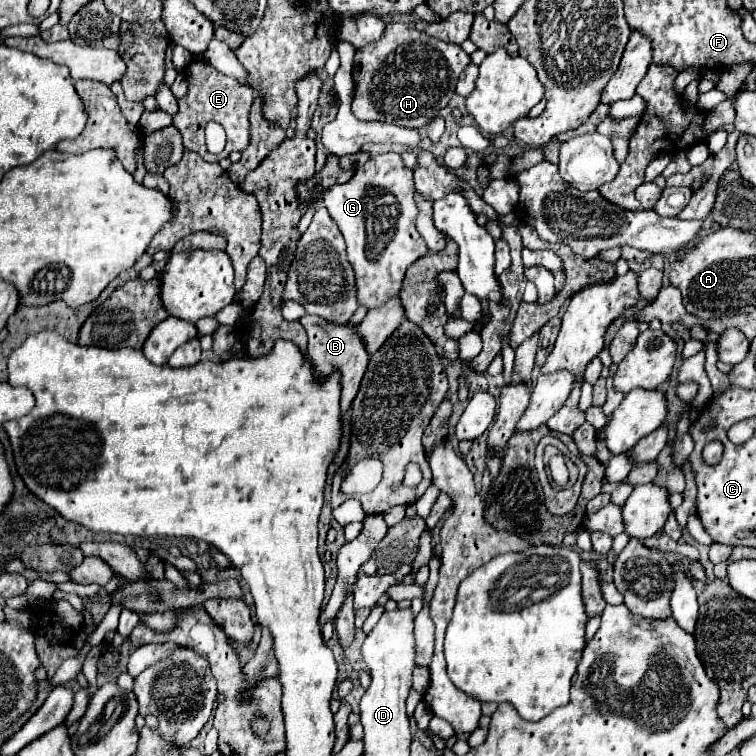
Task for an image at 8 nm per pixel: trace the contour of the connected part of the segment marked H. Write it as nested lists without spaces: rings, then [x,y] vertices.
[[[390,22],[380,40],[370,42],[364,48],[356,50],[354,56],[356,94],[352,102],[352,112],[358,120],[382,120],[406,128],[426,126],[430,120],[438,116],[442,108],[448,106],[450,98],[454,96],[458,76],[468,64],[470,64],[470,56],[458,44],[430,38],[424,30],[416,30],[402,22]]]

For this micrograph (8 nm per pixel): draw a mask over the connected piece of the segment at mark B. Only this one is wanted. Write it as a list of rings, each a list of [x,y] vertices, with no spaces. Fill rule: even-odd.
[[[312,314],[302,316],[300,322],[308,334],[308,354],[310,354],[310,360],[314,362],[316,374],[326,376],[326,374],[330,374],[332,368],[338,368],[342,372],[342,396],[344,396],[342,398],[342,412],[346,412],[358,392],[360,380],[362,380],[366,366],[370,362],[370,354],[366,350],[366,344],[362,342],[362,338],[358,336],[358,330],[356,330],[358,324],[346,322],[344,326],[338,326],[336,322],[326,322],[326,320],[320,320],[318,316],[312,316]],[[346,368],[348,368],[348,372],[346,372]]]

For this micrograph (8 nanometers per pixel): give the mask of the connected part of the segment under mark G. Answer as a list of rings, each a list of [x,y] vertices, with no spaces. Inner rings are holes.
[[[400,154],[372,156],[346,184],[334,184],[324,192],[324,206],[344,234],[348,260],[356,272],[358,302],[368,308],[382,306],[398,294],[408,266],[428,252],[416,230],[418,206],[412,170],[404,166]]]

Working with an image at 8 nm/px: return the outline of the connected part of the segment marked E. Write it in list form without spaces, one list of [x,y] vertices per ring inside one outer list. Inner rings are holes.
[[[190,64],[184,70],[186,82],[188,82],[188,94],[178,100],[178,112],[174,114],[174,126],[184,136],[184,148],[198,152],[206,162],[218,162],[222,158],[228,158],[232,150],[244,152],[250,144],[250,122],[248,112],[254,100],[254,92],[248,86],[238,84],[234,78],[214,70],[210,64]],[[214,120],[224,126],[226,130],[226,148],[220,154],[210,154],[204,142],[204,126]]]

